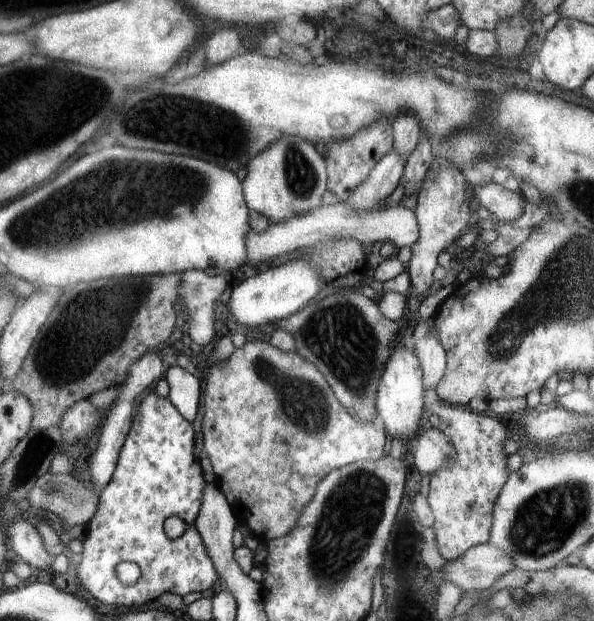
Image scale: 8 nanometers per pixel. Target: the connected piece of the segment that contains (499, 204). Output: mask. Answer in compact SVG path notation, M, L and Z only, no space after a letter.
M484 179L478 187L473 187L471 190L475 192L479 200L479 205L485 207L490 213L490 217L494 216L497 220L511 221L516 220L522 214L524 198L522 198L520 192L507 190L493 181L488 183L486 179Z

